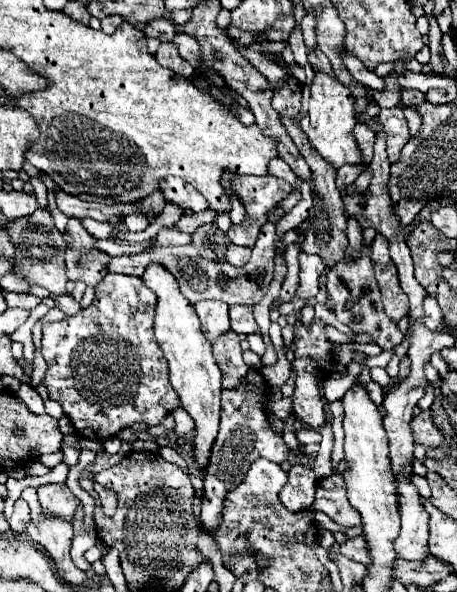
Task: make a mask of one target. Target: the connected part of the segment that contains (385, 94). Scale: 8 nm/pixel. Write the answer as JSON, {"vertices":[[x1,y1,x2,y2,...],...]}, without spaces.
{"vertices":[[398,61,396,69,384,77,386,79,386,91,374,91,374,101,380,105,380,107,398,107,400,105,400,85,396,81,396,75,394,73,402,73,404,71,404,65,402,61]]}

